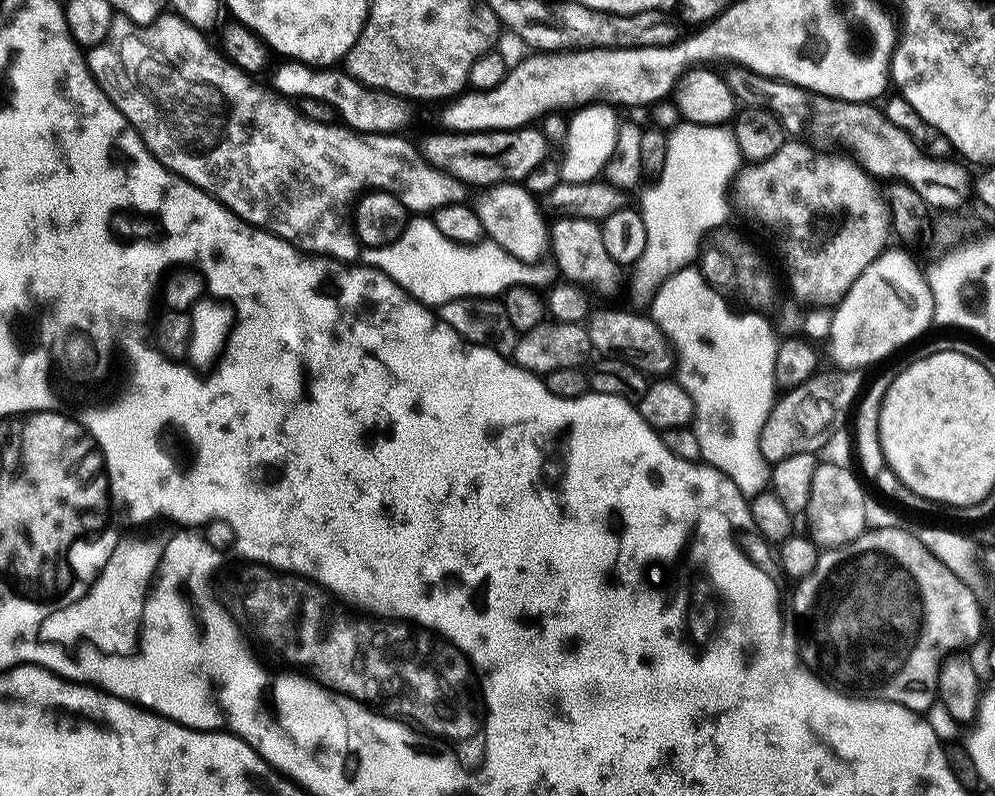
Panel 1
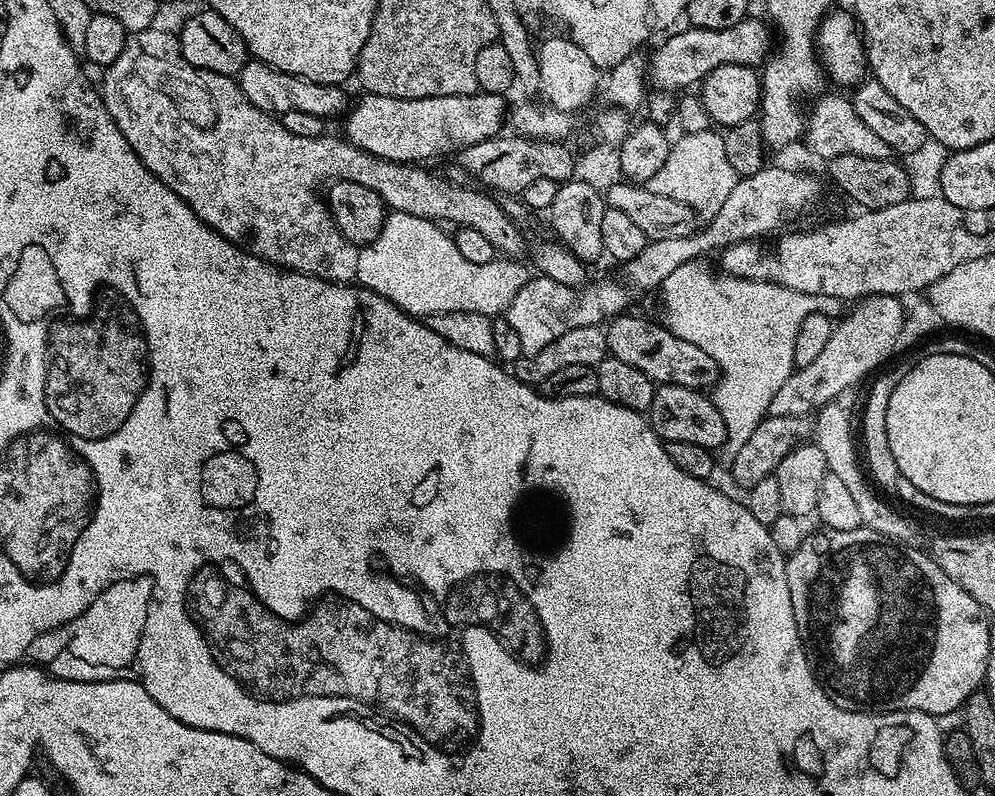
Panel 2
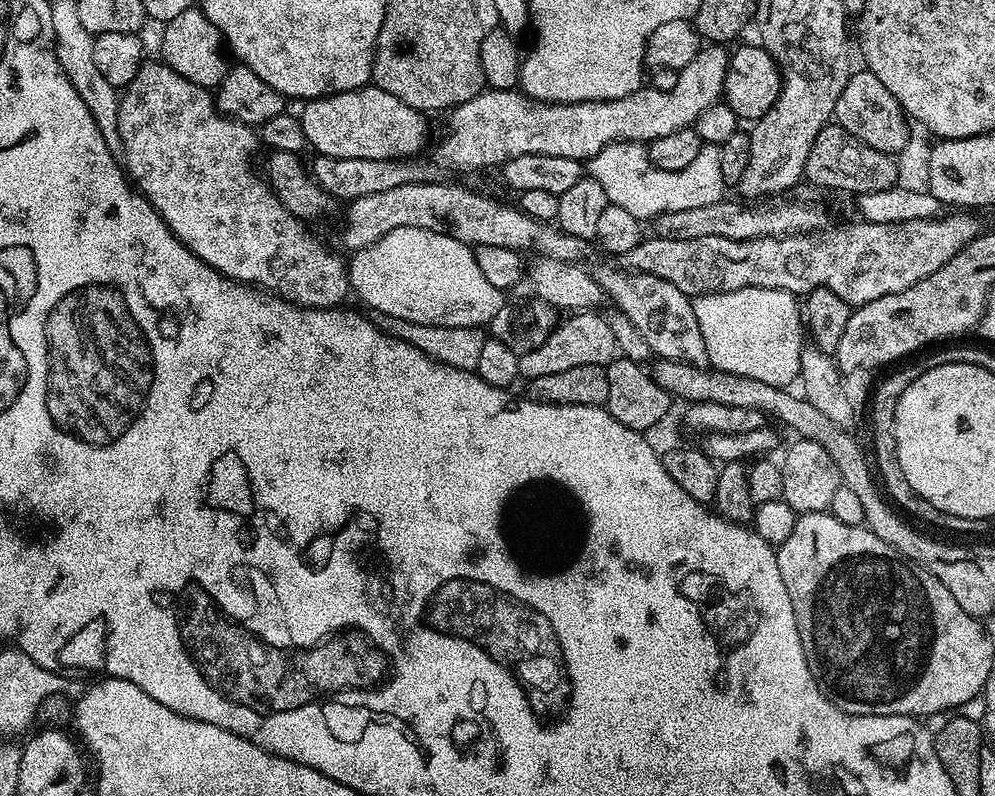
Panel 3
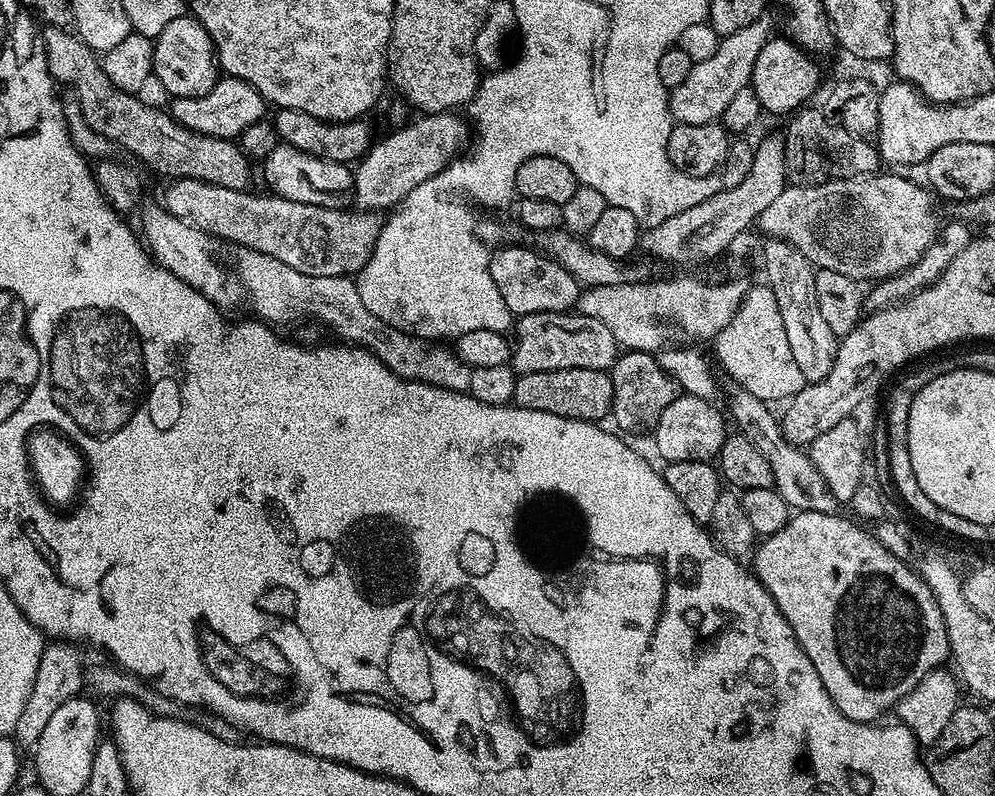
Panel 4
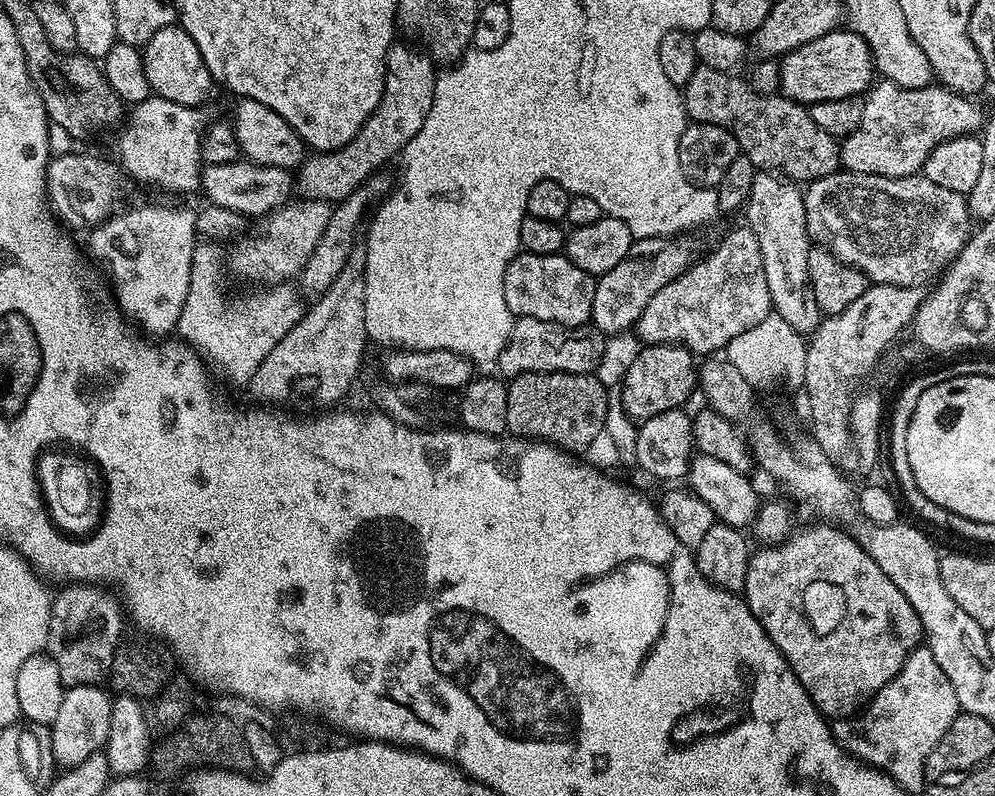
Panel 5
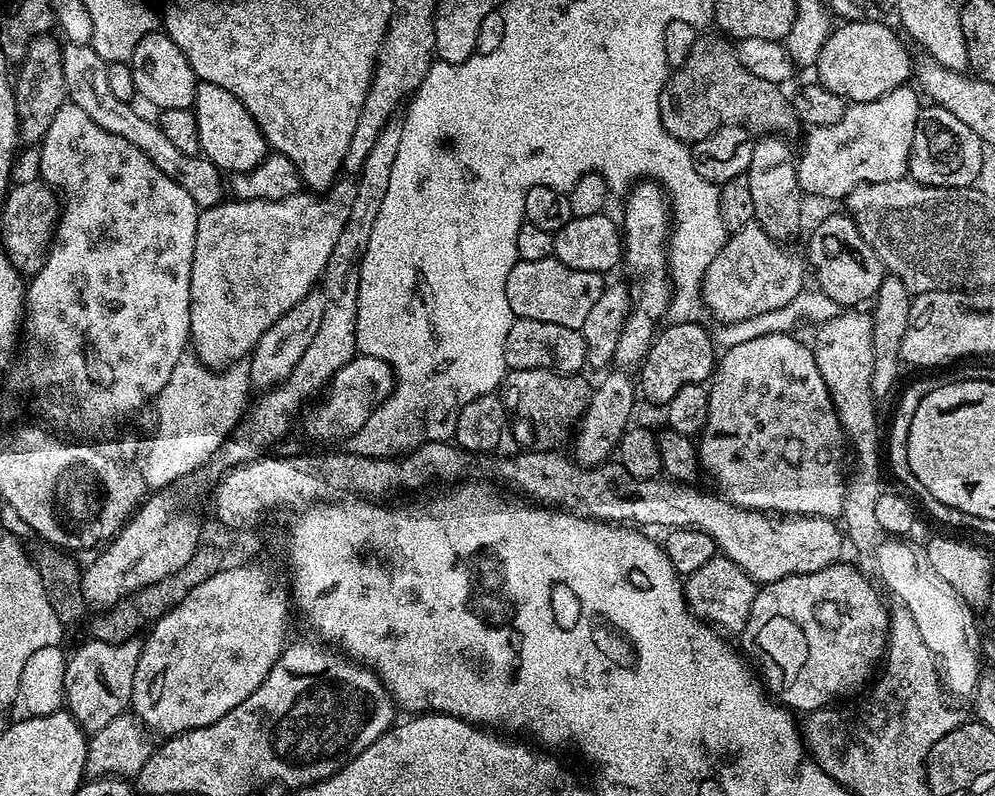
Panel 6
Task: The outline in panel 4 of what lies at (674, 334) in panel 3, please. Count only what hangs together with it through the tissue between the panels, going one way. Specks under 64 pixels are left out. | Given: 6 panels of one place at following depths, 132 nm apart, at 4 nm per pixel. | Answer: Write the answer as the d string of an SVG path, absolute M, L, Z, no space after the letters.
M728 382L722 388L722 400L728 403L727 415L736 423L735 431L745 436L758 451L770 462L770 470L774 470L774 487L778 494L787 502L789 509L796 512L831 512L835 513L838 501L834 494L826 486L826 482L809 458L803 447L789 443L784 439L780 430L780 422L777 413L772 413L769 405L762 398L754 398L750 390L746 390L741 384Z

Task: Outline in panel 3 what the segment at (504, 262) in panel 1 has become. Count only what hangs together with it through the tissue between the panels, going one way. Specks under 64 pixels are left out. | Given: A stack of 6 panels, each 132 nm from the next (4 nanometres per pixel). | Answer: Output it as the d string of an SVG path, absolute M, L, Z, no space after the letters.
M399 228L353 256L348 264L351 291L381 316L406 318L406 322L422 322L422 326L480 328L491 325L494 314L506 307L505 293L490 286L478 270L475 251L453 236Z

